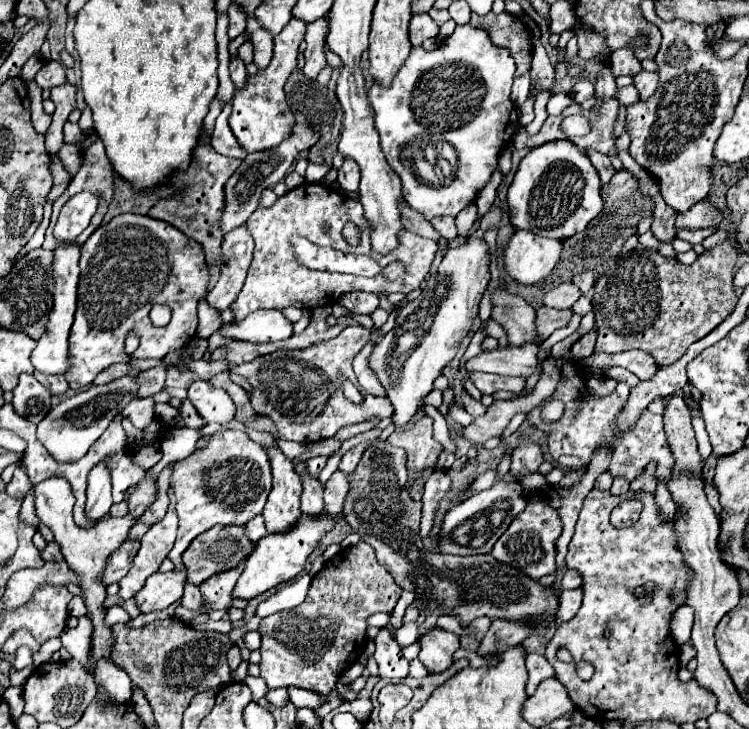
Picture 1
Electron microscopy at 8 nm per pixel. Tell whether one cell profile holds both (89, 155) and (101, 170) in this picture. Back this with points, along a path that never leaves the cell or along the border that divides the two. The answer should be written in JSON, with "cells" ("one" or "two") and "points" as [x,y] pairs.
{"cells":"one","points":[[98,162]]}

